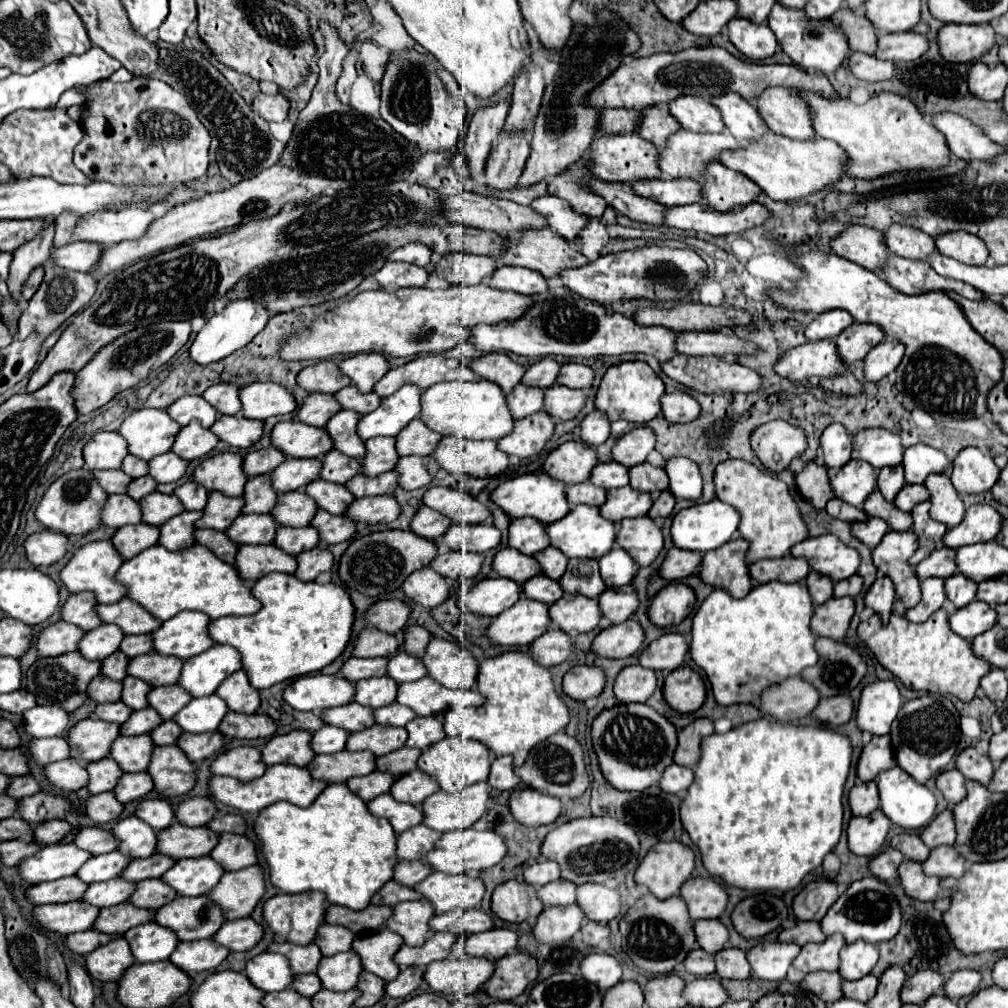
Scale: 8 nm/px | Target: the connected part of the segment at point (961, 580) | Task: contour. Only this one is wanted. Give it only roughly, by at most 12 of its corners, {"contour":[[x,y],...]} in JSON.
{"contour":[[961,574],[945,578],[947,598],[963,608],[977,584]]}

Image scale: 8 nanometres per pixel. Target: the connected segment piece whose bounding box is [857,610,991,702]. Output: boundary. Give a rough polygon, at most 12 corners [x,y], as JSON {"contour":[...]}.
{"contour":[[947,612],[873,614],[857,636],[909,690],[971,702],[991,666]]}

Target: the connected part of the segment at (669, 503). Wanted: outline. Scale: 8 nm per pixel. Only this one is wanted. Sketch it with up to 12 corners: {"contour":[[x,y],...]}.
{"contour":[[669,490],[653,500],[647,512],[653,520],[673,512],[675,496]]}

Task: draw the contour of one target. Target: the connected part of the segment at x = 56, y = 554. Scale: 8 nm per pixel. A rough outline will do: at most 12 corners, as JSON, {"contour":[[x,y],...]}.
{"contour":[[51,530],[25,544],[33,566],[51,566],[67,552],[67,536]]}

